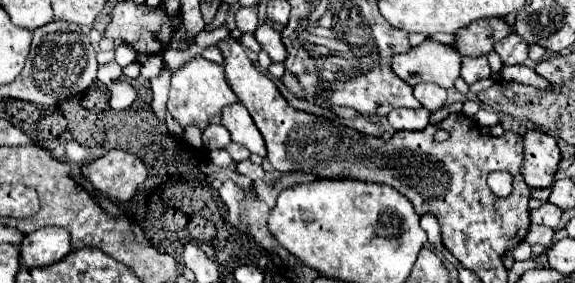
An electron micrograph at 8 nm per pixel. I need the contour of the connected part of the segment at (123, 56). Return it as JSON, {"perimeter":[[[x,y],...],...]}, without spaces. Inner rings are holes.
{"perimeter":[[[121,44],[117,50],[115,50],[115,62],[119,64],[119,66],[127,66],[127,64],[131,64],[131,62],[135,62],[137,60],[137,54],[131,50],[131,48],[127,48],[125,44]]]}

